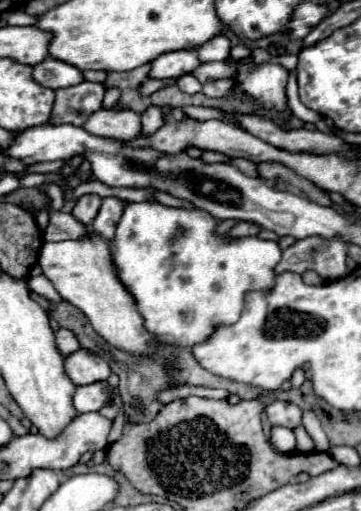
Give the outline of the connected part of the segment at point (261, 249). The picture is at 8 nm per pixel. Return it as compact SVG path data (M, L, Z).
M129 203L111 243L111 255L117 265L117 275L137 301L137 309L145 319L145 327L173 345L197 345L205 341L217 325L231 325L239 319L245 291L269 289L275 283L275 265L281 259L281 249L275 241L243 237L225 241L213 235L217 219L203 209L173 209L161 203Z

